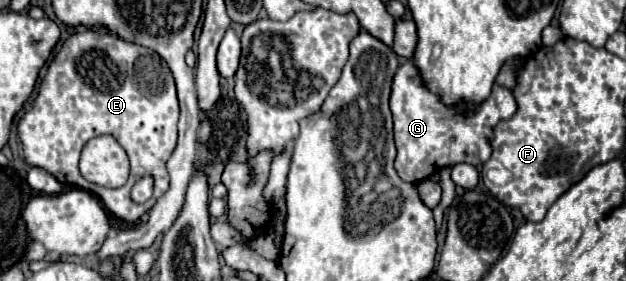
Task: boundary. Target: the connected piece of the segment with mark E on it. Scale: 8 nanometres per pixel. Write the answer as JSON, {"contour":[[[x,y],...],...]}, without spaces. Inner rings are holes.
{"contour":[[[86,30],[86,32],[72,34],[62,44],[58,54],[54,56],[54,62],[48,66],[46,78],[42,80],[40,94],[36,98],[36,104],[32,106],[32,112],[26,112],[18,124],[18,136],[22,140],[24,156],[28,164],[44,168],[46,172],[54,174],[60,182],[80,186],[100,196],[106,208],[114,216],[126,222],[136,222],[170,188],[170,176],[166,170],[166,162],[176,148],[176,122],[178,122],[178,98],[176,98],[176,86],[174,86],[174,78],[172,78],[168,64],[150,48],[126,42],[118,38],[116,34],[102,34],[102,32]],[[96,134],[112,134],[130,158],[130,178],[120,188],[108,190],[80,176],[80,170],[78,170],[80,150]],[[144,174],[154,176],[154,194],[148,202],[136,204],[130,198],[130,188]]]}

